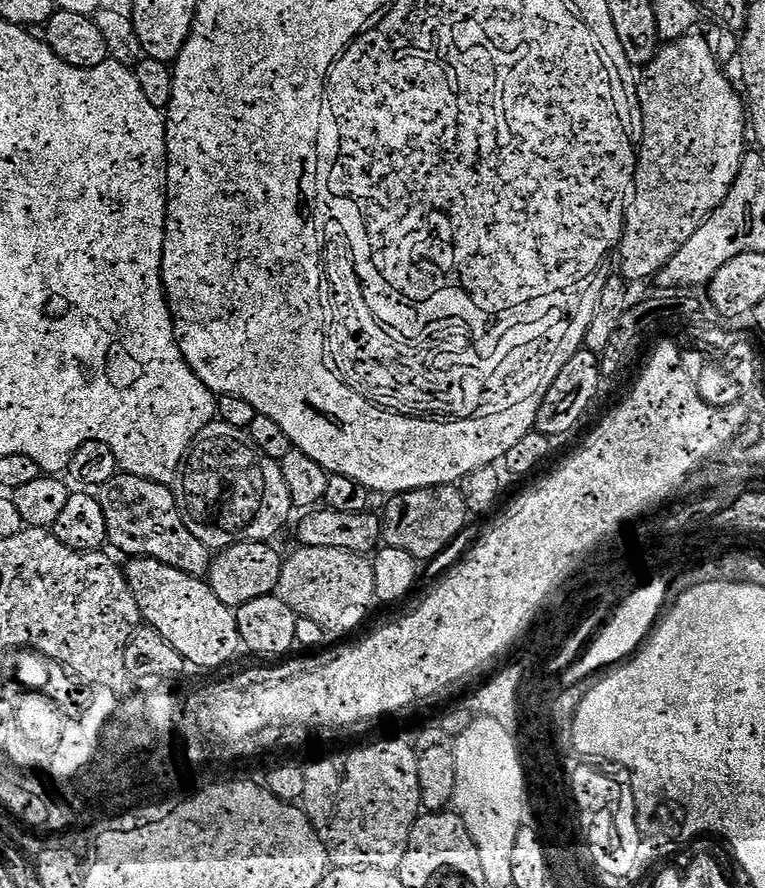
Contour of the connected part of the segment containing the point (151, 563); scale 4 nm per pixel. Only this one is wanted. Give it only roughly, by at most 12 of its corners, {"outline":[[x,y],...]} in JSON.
{"outline":[[141,559],[130,583],[146,620],[200,670],[242,649],[211,583]]}

